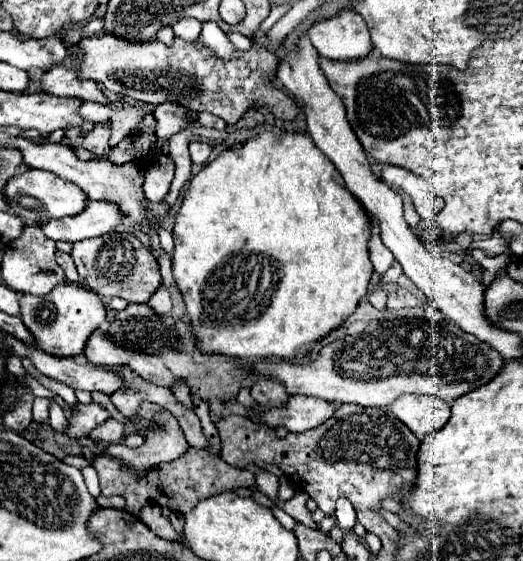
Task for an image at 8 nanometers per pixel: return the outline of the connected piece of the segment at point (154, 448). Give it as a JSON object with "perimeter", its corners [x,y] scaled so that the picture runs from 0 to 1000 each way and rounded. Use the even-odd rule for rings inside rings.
{"perimeter":[[[317,731],[298,734],[291,742],[291,752],[279,759],[279,770],[275,770],[275,791],[264,795],[264,799],[245,799],[237,791],[210,791],[207,799],[195,802],[195,799],[187,799],[184,788],[172,788],[166,777],[145,783],[145,788],[155,795],[168,795],[184,809],[210,809],[218,816],[229,816],[229,820],[245,824],[249,831],[256,831],[256,841],[260,845],[275,845],[279,838],[287,838],[298,827],[310,827],[310,824],[321,824],[321,820],[337,820],[337,816],[344,816],[363,799],[359,788],[356,788],[356,781],[352,781],[352,774],[348,774],[348,763],[344,763],[337,742],[325,738],[325,734],[317,734]]]}

